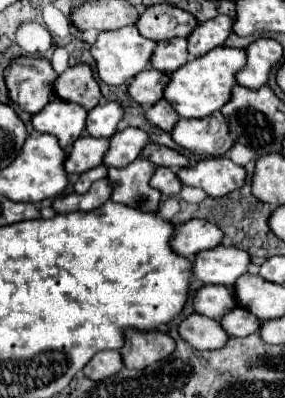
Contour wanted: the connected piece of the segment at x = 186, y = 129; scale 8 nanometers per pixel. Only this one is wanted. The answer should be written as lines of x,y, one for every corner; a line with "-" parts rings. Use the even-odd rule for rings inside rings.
213,113
203,119
179,119
171,137
177,145
201,157
223,155
233,145
221,113

